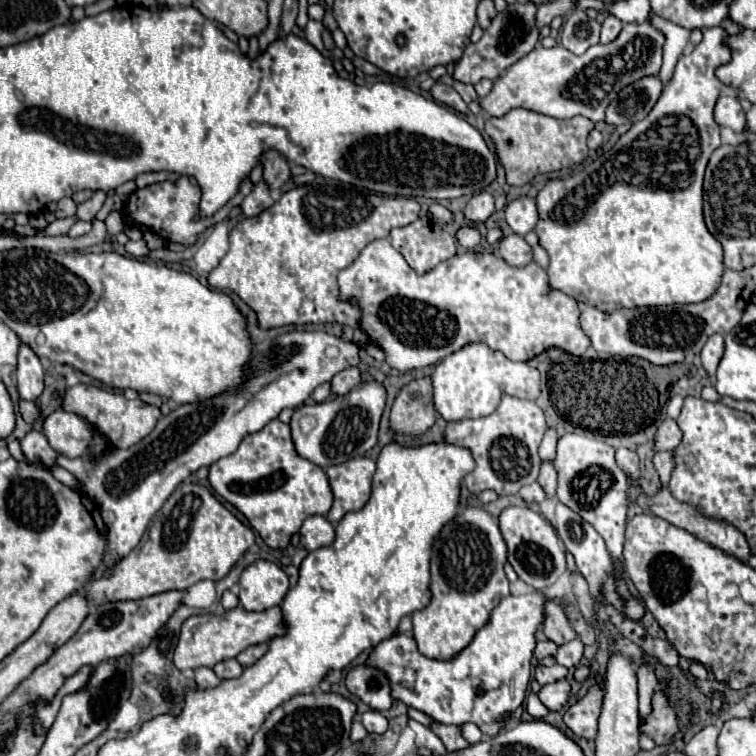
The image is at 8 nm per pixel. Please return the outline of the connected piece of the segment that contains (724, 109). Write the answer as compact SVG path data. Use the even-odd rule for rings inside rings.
M720 96L714 108L714 120L720 128L730 128L736 134L742 134L746 128L746 116L736 96Z

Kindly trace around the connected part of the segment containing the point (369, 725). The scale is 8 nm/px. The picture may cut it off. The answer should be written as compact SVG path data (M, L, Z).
M376 710L364 712L364 714L362 714L362 724L364 724L366 730L372 732L372 734L382 734L382 732L386 732L386 728L388 728L388 720L386 720L380 712L376 712Z

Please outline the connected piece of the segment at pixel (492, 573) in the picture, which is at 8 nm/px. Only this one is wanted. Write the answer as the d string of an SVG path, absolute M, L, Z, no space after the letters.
M468 506L442 528L434 540L430 562L432 602L424 610L412 614L414 640L424 656L440 660L454 658L464 646L468 646L472 634L488 622L488 614L498 606L500 598L510 594L504 562L506 542L496 520L484 508Z

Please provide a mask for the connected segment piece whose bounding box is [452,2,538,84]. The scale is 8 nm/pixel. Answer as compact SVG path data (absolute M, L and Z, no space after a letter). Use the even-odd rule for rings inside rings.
M532 2L508 4L508 8L502 14L496 14L490 28L484 30L484 36L476 44L470 44L464 50L464 56L456 62L452 78L462 84L476 84L482 78L496 80L502 74L502 70L506 70L508 66L518 62L522 56L526 56L530 50L534 50L538 44L538 28L534 24L536 10L538 6Z

